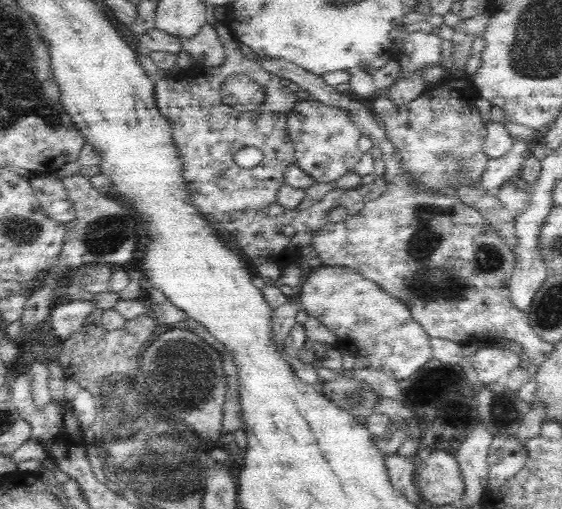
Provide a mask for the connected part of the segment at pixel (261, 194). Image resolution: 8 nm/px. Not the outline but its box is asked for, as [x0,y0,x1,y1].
[154,21,300,217]

